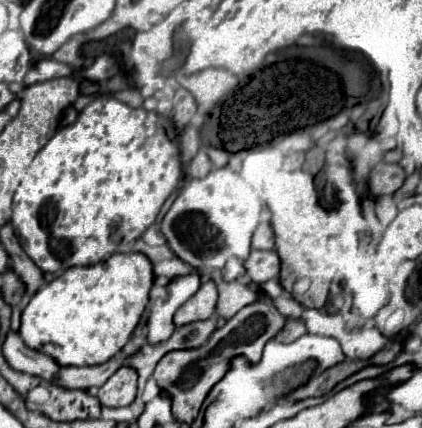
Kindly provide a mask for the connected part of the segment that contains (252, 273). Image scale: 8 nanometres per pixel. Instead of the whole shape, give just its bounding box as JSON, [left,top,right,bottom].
[244,250,278,284]

